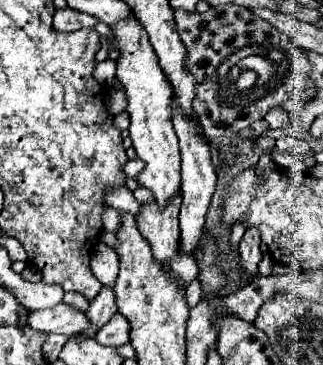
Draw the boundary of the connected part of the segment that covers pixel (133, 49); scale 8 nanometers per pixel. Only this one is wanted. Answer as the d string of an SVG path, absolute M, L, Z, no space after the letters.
M136 19L114 25L112 31L118 39L120 49L116 77L128 95L126 111L130 113L130 139L138 157L146 163L146 167L138 175L138 183L142 187L148 187L154 193L156 203L164 209L172 201L172 197L180 193L180 147L168 109L172 89L166 83L166 77L160 69L158 57L148 41L148 35Z

